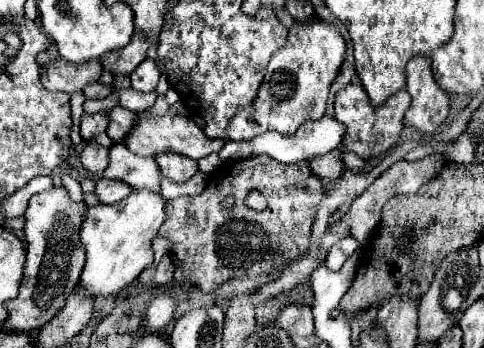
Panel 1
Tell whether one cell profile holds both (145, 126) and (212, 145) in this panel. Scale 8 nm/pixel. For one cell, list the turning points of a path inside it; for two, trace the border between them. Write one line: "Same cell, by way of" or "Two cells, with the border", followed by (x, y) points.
Same cell, by way of (169, 136), (198, 150)

